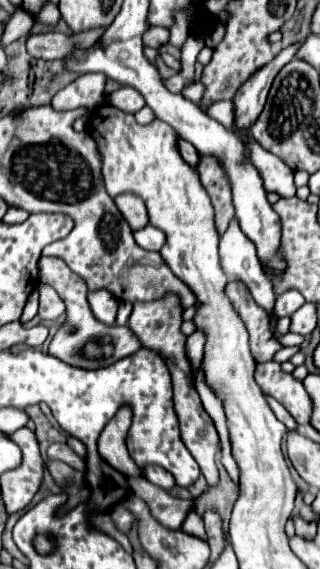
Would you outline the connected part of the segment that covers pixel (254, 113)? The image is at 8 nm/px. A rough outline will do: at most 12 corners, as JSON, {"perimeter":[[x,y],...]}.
{"perimeter":[[290,44],[256,70],[232,98],[236,124],[250,128],[264,108],[272,80],[296,58]]}

